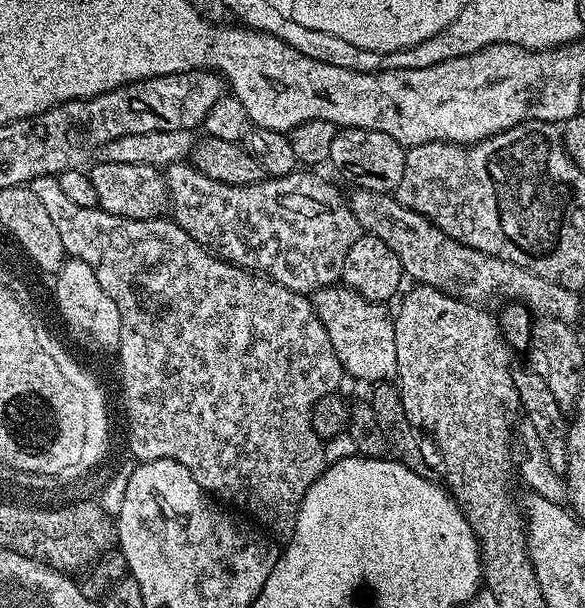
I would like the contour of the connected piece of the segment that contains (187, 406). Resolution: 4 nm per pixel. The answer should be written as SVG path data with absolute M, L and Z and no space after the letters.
M50 174L35 178L29 185L33 196L41 200L49 220L53 220L53 228L57 228L57 236L61 236L64 251L70 257L81 260L89 264L89 268L93 268L93 276L97 276L97 284L101 284L101 288L109 292L113 304L117 304L117 312L121 312L117 364L119 360L119 374L123 377L123 402L127 405L127 430L131 433L130 457L139 462L177 460L177 464L189 468L189 472L197 480L197 484L201 484L203 490L224 503L232 502L232 504L227 503L232 507L240 506L249 517L256 518L260 522L258 525L272 539L291 538L293 528L297 524L297 512L301 508L301 500L305 500L305 492L323 475L325 469L325 461L323 462L325 442L317 436L317 432L313 432L311 419L313 404L317 404L321 396L336 393L340 389L339 381L345 378L344 368L337 360L337 352L333 352L333 344L329 344L329 332L325 332L325 324L321 324L312 299L293 292L269 278L253 274L250 270L243 270L223 258L215 257L210 250L194 242L174 220L167 219L166 222L166 217L163 216L133 220L113 216L99 209L98 205L81 208L81 204L73 204L73 200L65 196L58 177Z

